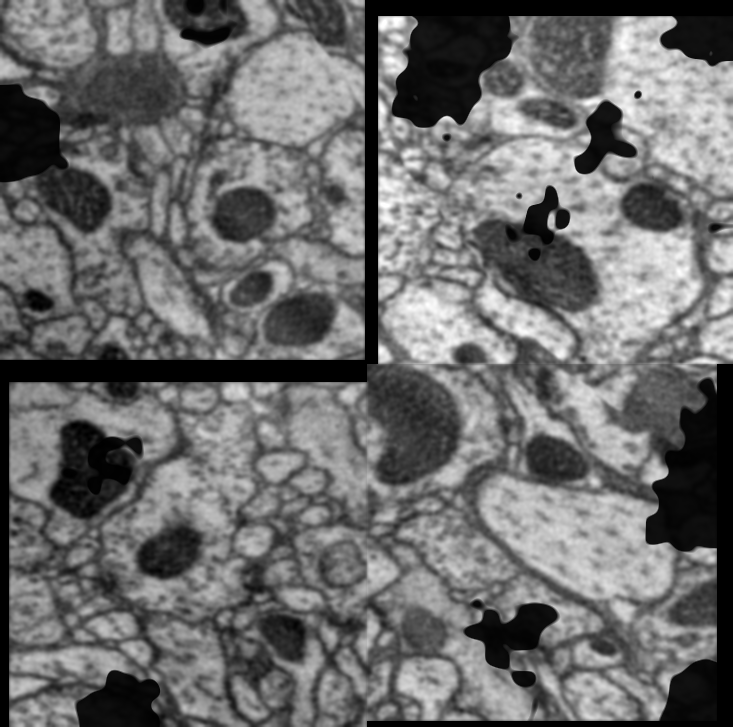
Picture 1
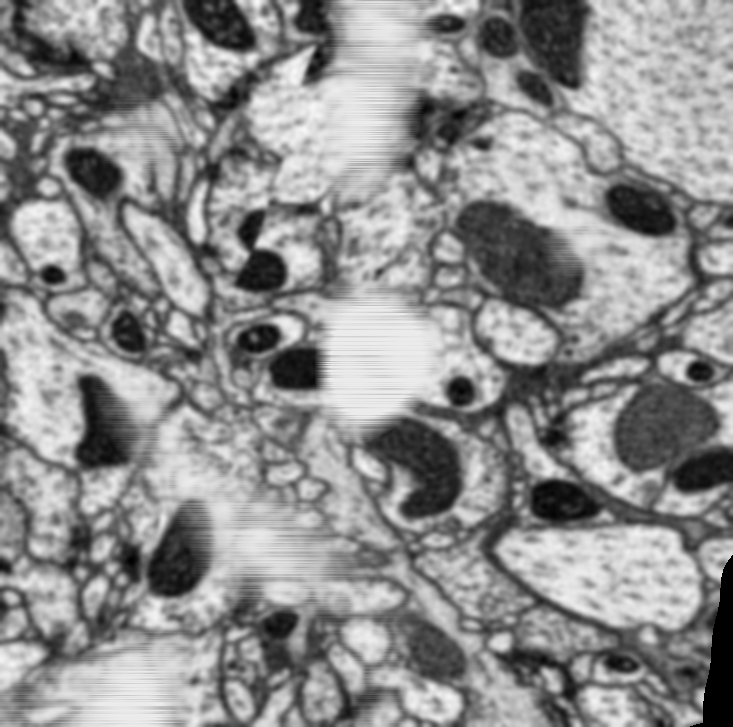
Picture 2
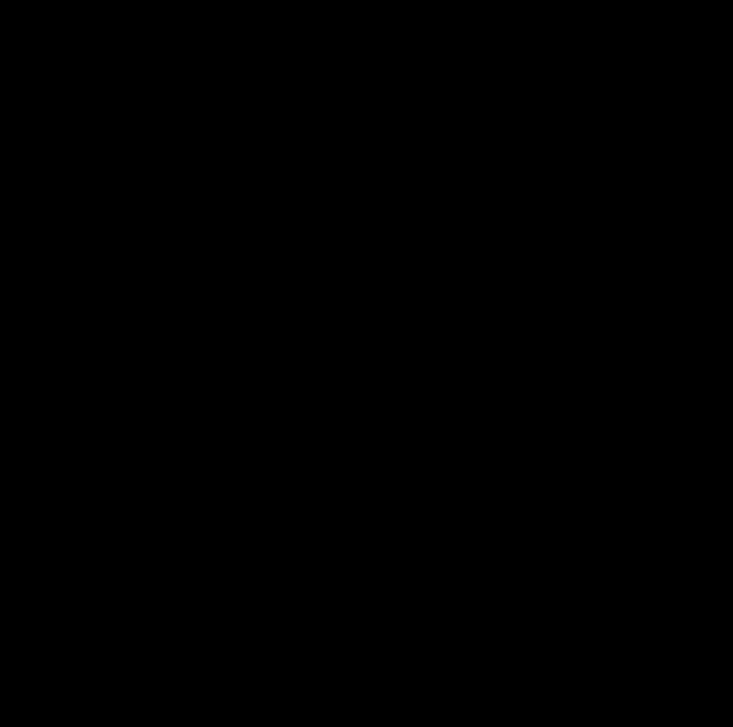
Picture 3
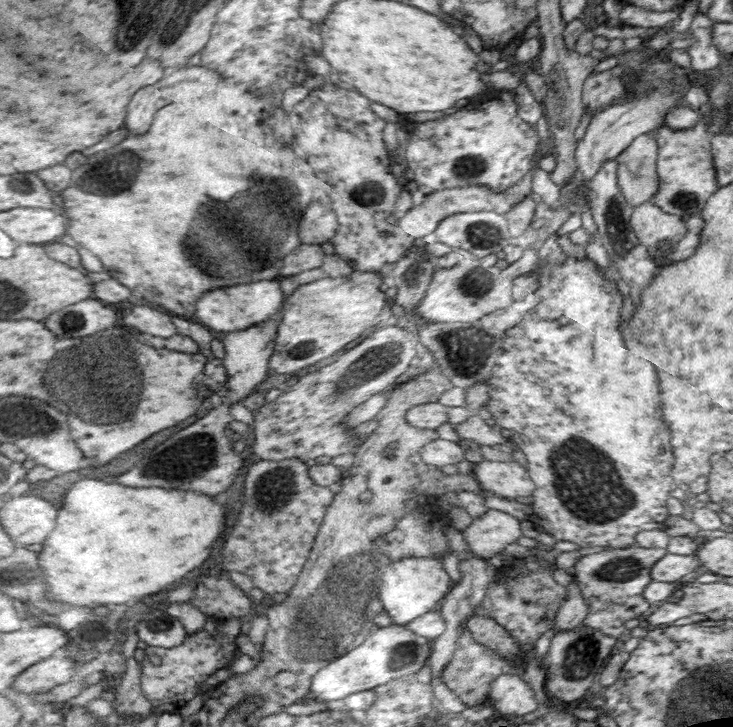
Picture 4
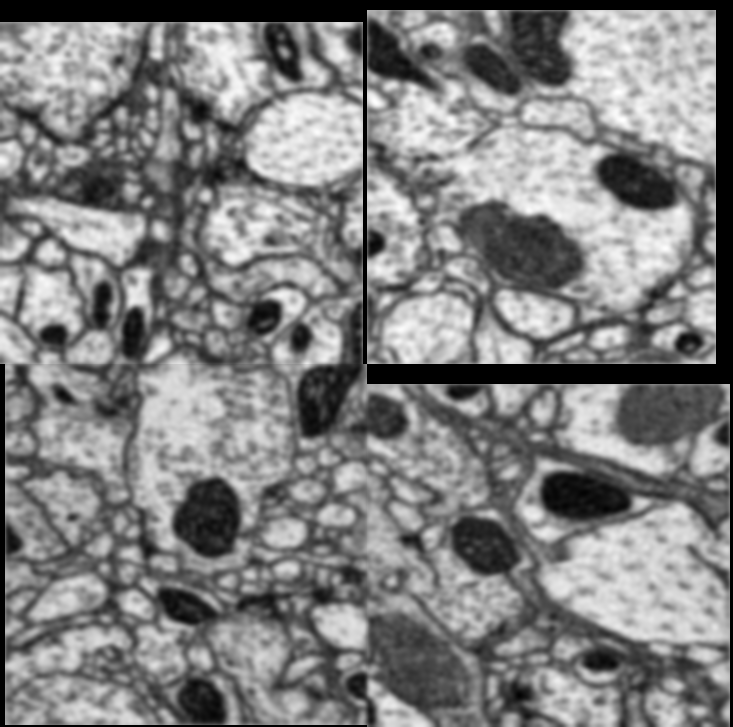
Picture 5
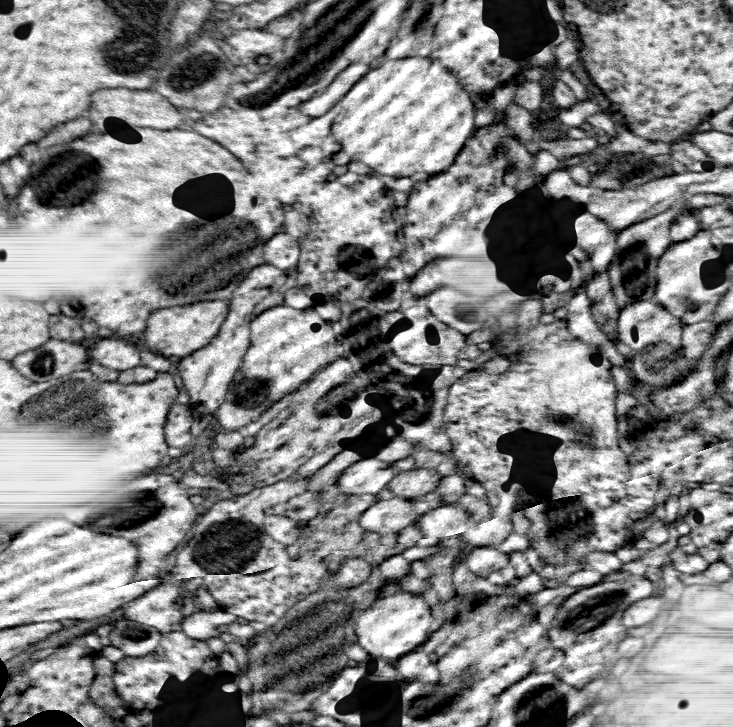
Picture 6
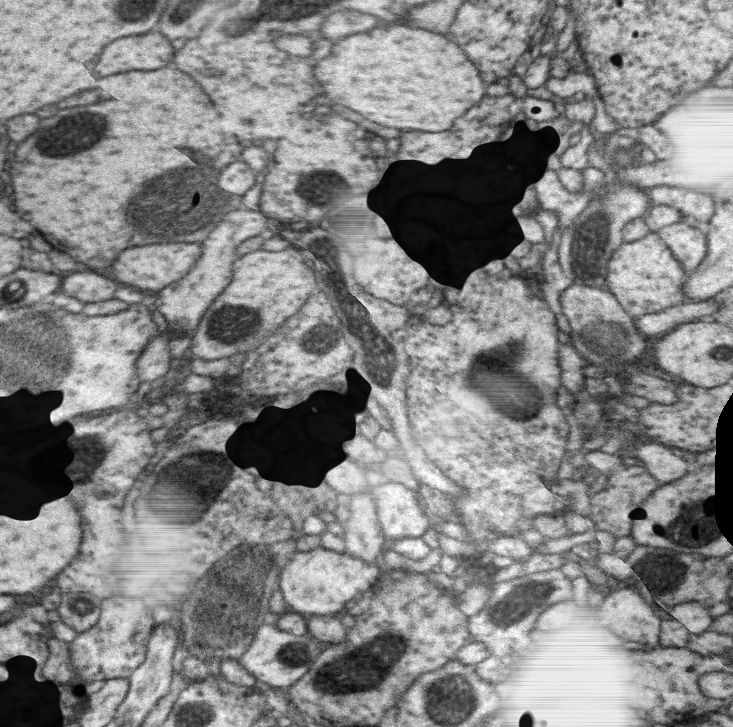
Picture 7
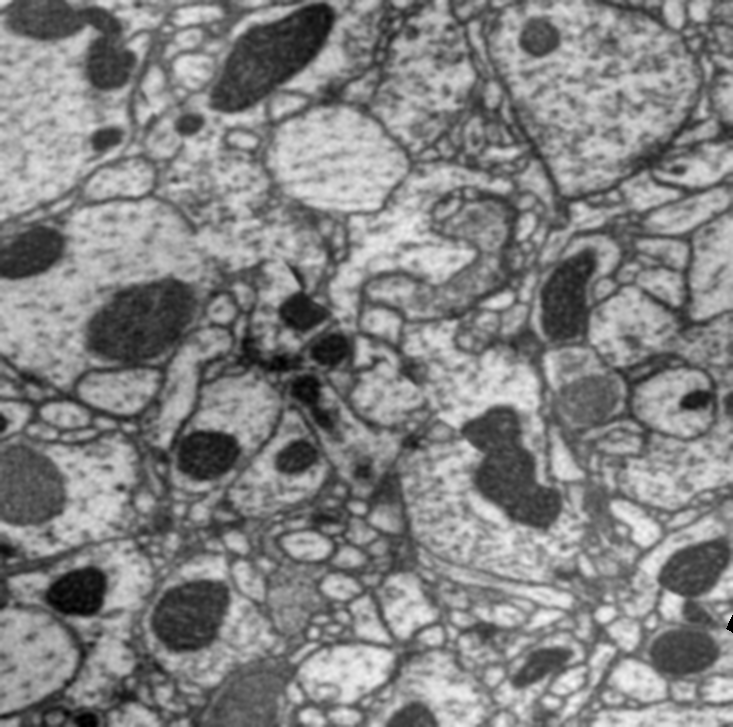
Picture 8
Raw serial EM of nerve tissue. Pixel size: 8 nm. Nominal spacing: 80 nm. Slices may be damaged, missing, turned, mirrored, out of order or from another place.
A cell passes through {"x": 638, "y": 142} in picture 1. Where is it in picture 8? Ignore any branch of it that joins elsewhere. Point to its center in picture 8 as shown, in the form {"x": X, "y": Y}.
{"x": 135, "y": 178}

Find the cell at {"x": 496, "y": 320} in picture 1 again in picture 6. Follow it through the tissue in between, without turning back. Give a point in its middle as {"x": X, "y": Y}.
{"x": 178, "y": 332}

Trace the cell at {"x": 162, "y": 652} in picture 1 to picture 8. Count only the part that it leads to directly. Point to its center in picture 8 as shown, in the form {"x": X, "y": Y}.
{"x": 528, "y": 676}

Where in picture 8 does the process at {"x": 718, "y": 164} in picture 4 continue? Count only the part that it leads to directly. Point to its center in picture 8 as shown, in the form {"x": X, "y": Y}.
{"x": 665, "y": 285}

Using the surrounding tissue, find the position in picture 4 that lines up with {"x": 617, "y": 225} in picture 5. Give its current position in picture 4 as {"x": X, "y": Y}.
{"x": 139, "y": 207}

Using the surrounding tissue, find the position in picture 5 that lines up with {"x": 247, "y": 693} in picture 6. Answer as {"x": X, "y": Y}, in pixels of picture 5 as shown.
{"x": 482, "y": 710}

